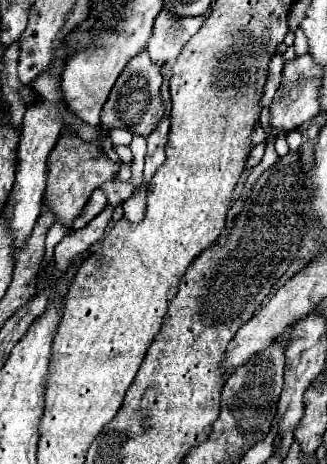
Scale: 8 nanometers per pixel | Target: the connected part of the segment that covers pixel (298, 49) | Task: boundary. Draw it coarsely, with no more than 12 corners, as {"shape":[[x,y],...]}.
{"shape":[[300,27],[295,31],[296,57],[308,52],[308,41]]}

